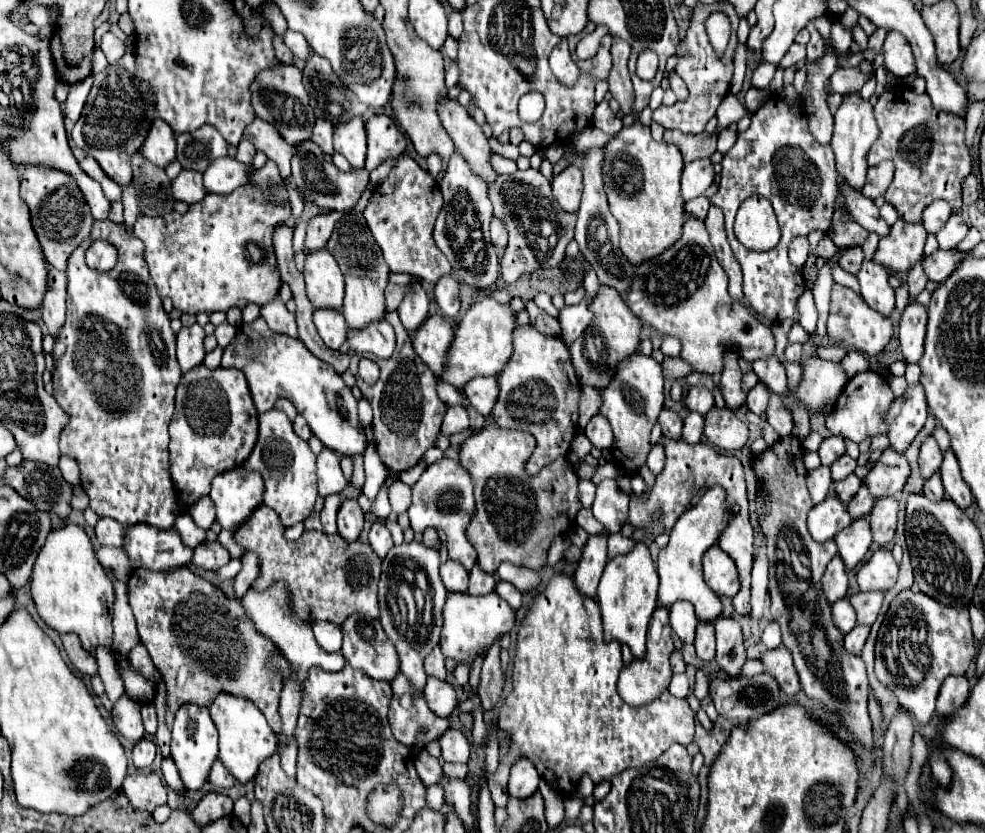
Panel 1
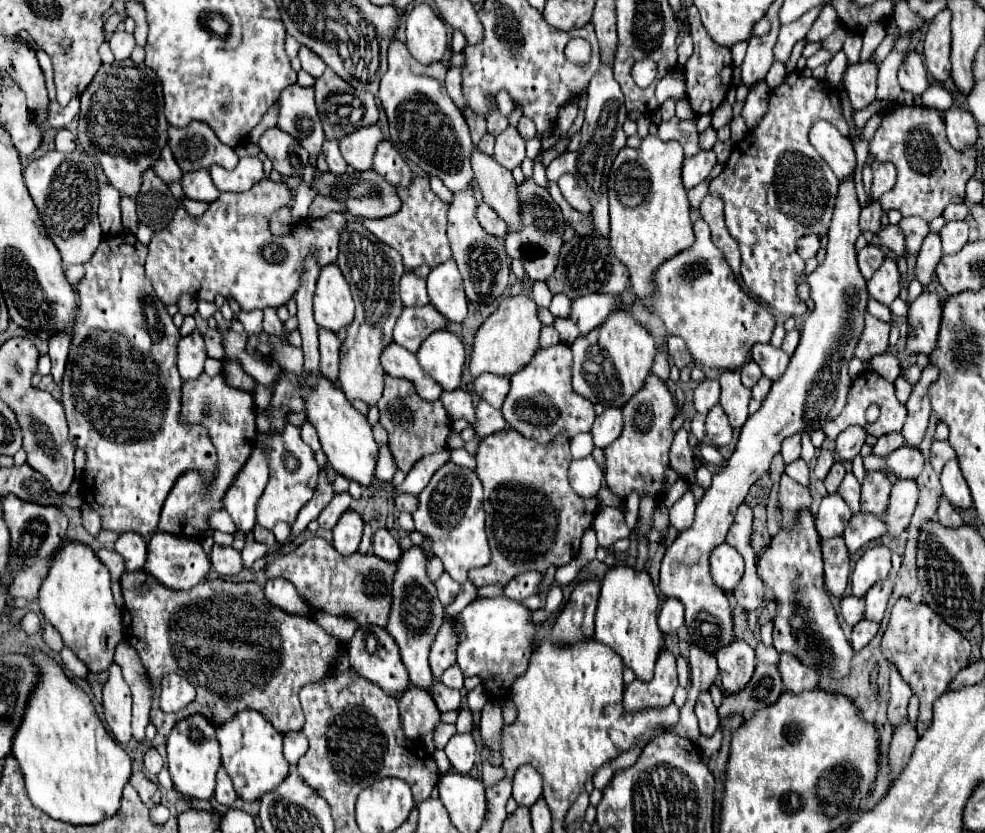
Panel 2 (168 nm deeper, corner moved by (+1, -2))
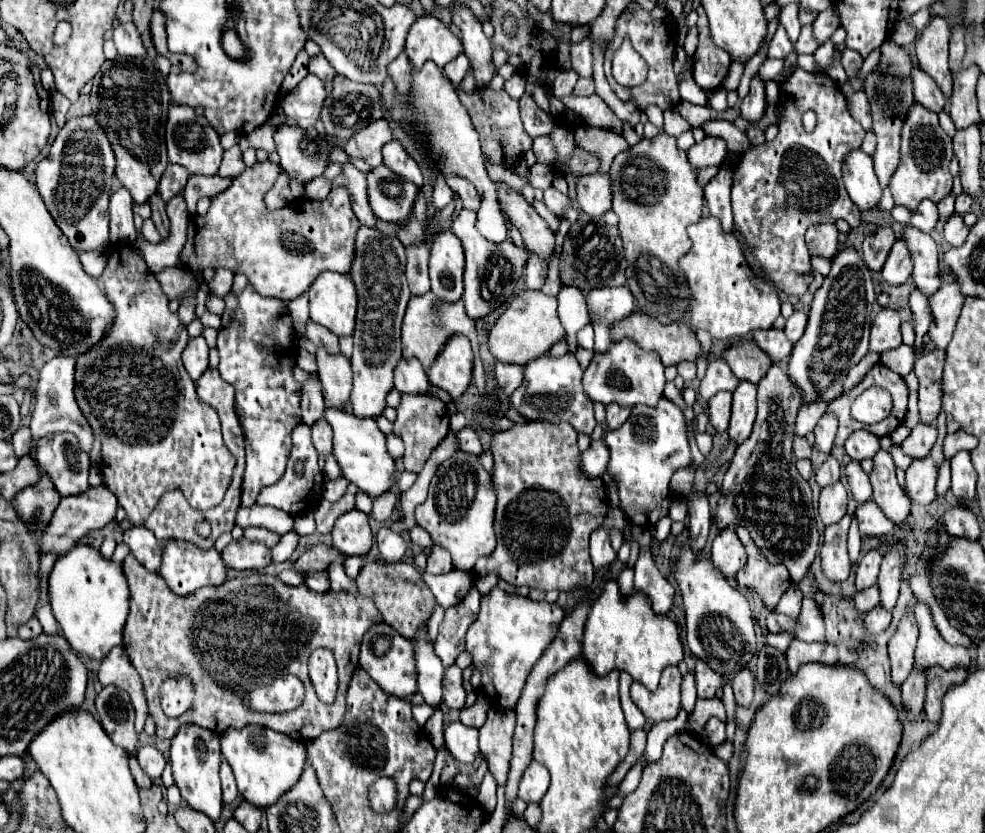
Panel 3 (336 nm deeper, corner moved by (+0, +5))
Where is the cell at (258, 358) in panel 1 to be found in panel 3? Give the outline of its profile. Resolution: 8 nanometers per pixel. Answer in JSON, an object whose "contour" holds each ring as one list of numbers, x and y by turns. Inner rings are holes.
{"contour":[[326,408,324,410,326,422,334,430,334,448,332,454,336,456,336,462,340,464,340,470,344,478,352,484,356,484,364,494,378,498,394,484,394,460,386,452,386,438,378,430,376,422,370,420,358,420,354,412,348,412,346,408]]}

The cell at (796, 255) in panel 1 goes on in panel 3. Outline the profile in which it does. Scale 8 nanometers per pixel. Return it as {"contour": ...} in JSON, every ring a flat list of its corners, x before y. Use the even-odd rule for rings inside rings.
{"contour":[[816,224,806,232,806,244,812,256,832,258,838,250,838,230,834,224]]}

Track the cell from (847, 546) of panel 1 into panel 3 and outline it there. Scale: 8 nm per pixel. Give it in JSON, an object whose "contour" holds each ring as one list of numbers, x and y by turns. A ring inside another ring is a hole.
{"contour":[[874,500,860,504,854,510,854,520,858,522,862,536,884,536,890,534,894,528,894,522,884,516,884,512,878,508]]}

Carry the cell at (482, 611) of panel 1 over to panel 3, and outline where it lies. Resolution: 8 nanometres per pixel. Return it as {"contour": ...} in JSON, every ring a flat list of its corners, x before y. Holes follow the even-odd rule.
{"contour":[[492,588,490,594,482,596,478,618,466,632,466,652,472,654,474,666,482,672,482,690,494,706,514,710,530,668,556,636,564,616,566,612,558,604,506,594,500,588]]}

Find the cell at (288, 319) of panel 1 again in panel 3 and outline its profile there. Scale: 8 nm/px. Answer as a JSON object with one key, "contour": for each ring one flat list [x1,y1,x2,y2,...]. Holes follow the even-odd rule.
{"contour":[[308,320,308,324,306,324,306,338,308,338,314,346,326,344,326,346,330,346,332,352,338,350,338,336,332,334,328,328,312,322,312,320]]}

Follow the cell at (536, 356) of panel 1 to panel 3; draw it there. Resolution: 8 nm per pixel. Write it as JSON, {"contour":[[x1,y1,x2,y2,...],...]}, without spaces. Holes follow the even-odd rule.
{"contour":[[564,354,560,358,540,356,530,360,524,366,524,380,520,388,510,396,512,408,516,408,528,420,546,420,546,422,570,422,578,432,592,434,596,418,592,412,590,398,582,390,582,368,574,354],[526,398,526,400,524,400]]}

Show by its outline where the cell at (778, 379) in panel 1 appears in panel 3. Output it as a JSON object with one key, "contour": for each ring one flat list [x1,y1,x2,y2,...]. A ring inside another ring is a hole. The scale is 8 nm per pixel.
{"contour":[[770,328,770,330,762,330,762,332,754,332,752,338,772,358,772,362,780,362,780,360,788,358,792,352,792,342,786,338,784,330]]}

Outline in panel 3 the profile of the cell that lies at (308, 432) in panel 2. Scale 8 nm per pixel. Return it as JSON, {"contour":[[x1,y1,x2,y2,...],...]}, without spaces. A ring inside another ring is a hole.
{"contour":[[324,418,312,426,312,442,320,454,332,452,332,428,328,426,328,422]]}

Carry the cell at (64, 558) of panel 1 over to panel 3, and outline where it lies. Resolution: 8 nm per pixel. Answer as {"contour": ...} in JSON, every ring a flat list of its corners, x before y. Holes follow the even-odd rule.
{"contour":[[78,544,64,556,58,556,48,576,48,600,64,638,70,642,78,656,102,660,110,648,122,644,130,602,128,584,122,568,102,558,96,548]]}

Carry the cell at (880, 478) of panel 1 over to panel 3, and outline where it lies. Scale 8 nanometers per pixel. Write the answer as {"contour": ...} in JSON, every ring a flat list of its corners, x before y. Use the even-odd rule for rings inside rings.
{"contour":[[918,424,910,432,910,436,900,444,900,448,912,460,922,460,922,458,926,458,930,454,934,442,936,442,936,428,926,426,926,424]]}

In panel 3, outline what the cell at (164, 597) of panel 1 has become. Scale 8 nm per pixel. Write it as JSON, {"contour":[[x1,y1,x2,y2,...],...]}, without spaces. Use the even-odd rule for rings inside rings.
{"contour":[[128,554,124,558,122,568,130,586,130,612,124,628,124,648,132,666,138,670,144,682,148,712,154,718,158,738,172,738,176,730,184,724,200,724,204,728,210,728,216,734,222,734,228,728,242,728,246,724,262,724,294,740,312,740,322,732,330,728,338,728,342,724,342,716,346,708,344,696,352,672,358,668,358,652,360,652,362,636,372,624,382,622,378,608,368,598,352,596,346,592,332,592,332,590,324,594,314,594,304,584,294,588,284,584,280,578,268,574,232,578,226,580,226,584,220,584,218,588,206,586,194,594,176,596,174,592,170,592,170,588,158,574,142,568,142,564,134,560,134,556],[316,648,332,650,338,664,338,694,332,704,318,700,308,674,308,658],[168,672,190,676,196,688,192,708,178,718,168,718,162,712,158,702,158,686,162,676],[286,674,294,674,306,684,306,702,300,708,290,712,274,712,274,714,250,712,250,708,246,708,242,696,246,696,250,688,256,688,258,684,270,684,270,680,276,680,278,676,286,676]]}

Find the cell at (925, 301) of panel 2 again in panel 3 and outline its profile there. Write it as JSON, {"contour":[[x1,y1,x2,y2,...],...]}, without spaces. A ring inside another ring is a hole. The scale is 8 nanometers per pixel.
{"contour":[[952,282,952,284,942,284,942,288,928,298,928,302,934,318,934,322,928,328,928,336,936,344,936,348,944,350,952,340,952,332,958,322,964,296,958,290,958,286]]}

